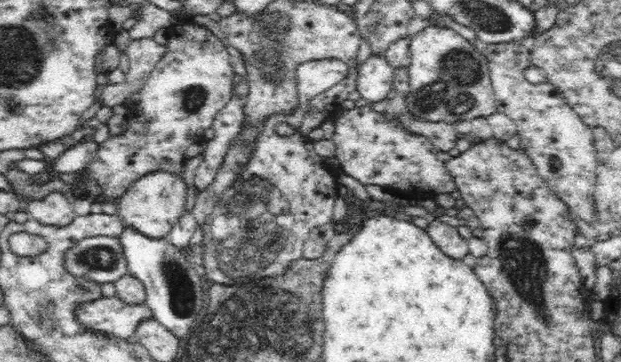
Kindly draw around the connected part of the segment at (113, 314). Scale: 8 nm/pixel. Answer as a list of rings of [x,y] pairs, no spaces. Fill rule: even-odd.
[[[103,296],[80,306],[75,304],[74,312],[85,328],[125,340],[134,339],[139,324],[144,319],[153,318],[146,303],[129,305],[117,296]]]

